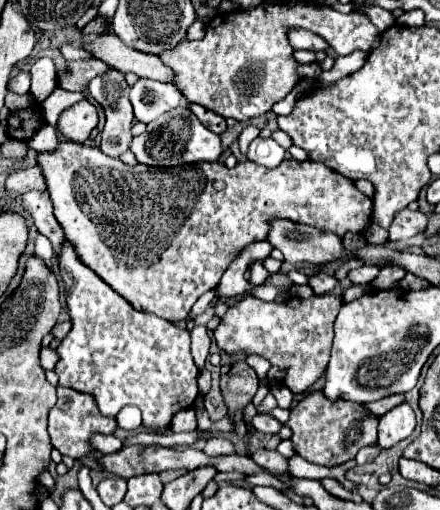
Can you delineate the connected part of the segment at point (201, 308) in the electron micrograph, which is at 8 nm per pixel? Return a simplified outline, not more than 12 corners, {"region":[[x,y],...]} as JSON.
{"region":[[217,289],[206,292],[193,305],[186,322],[202,314],[217,297]]}

